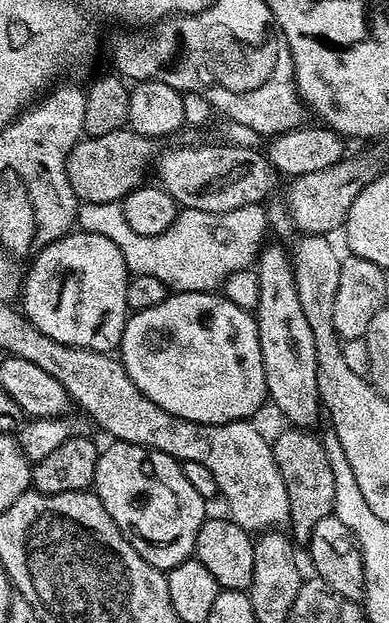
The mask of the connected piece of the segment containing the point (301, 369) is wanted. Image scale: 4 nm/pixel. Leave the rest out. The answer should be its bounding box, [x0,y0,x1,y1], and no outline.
[253,243,321,426]

